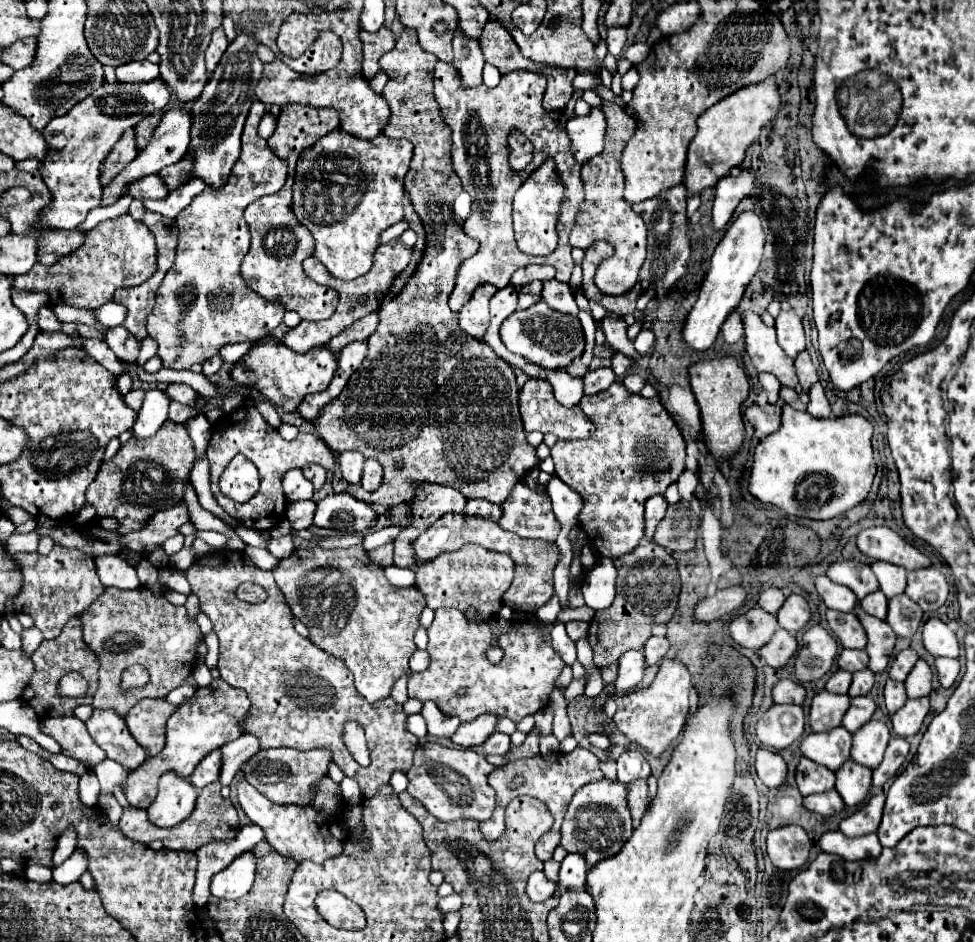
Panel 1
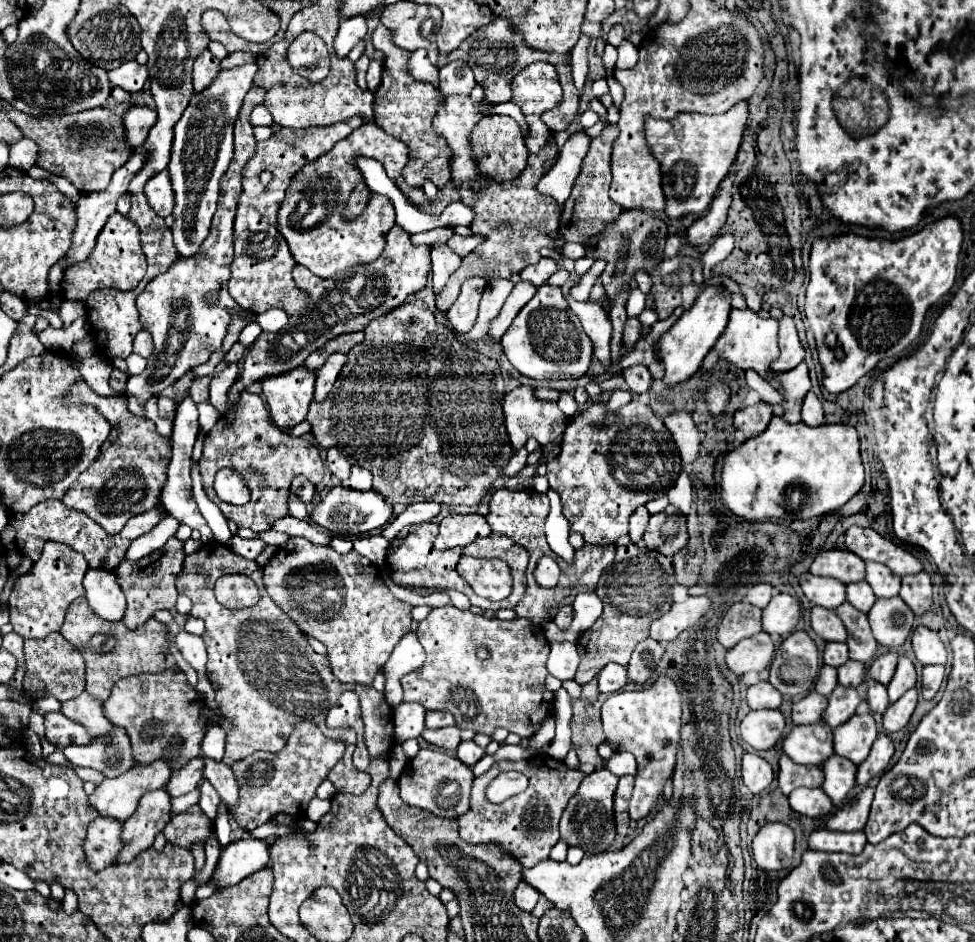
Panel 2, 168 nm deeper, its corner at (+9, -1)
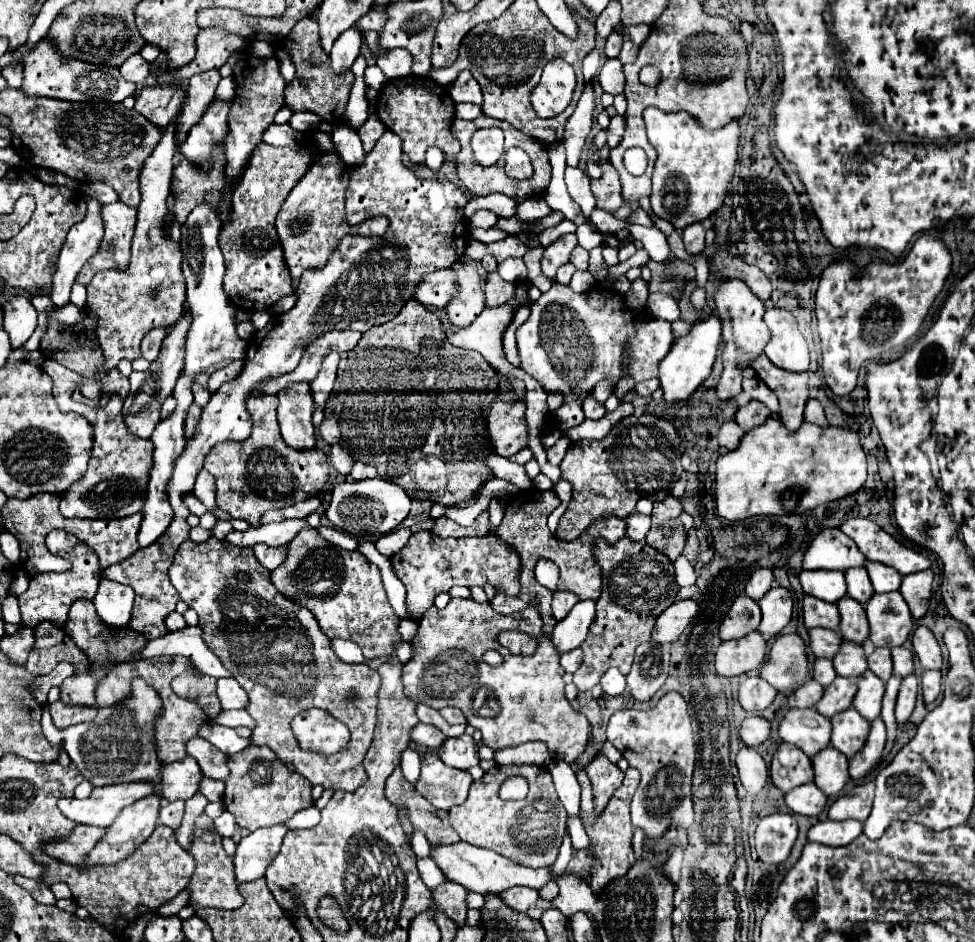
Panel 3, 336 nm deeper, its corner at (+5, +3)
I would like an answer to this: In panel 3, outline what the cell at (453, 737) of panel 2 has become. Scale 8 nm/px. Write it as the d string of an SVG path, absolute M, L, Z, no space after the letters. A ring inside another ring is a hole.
M417 723L411 729L411 741L415 741L421 747L427 747L427 749L439 749L439 745L445 741L445 735L441 731L437 731L437 727L433 727L433 725Z

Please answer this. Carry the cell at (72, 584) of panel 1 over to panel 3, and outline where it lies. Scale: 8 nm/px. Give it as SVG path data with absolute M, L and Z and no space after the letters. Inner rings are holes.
M51 531L47 535L47 547L51 549L51 553L61 555L63 559L71 561L71 569L65 573L39 573L39 575L31 577L31 585L29 585L27 593L23 593L19 597L23 625L27 625L27 627L37 627L43 621L51 621L53 625L63 627L73 601L93 599L99 589L101 567L99 567L99 559L97 559L95 551L89 545L83 545L83 541L79 541L75 535L69 535L63 531Z

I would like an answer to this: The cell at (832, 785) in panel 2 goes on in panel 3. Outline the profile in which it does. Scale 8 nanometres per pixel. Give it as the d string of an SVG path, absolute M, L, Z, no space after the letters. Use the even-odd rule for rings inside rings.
M825 747L823 751L819 751L811 759L811 763L815 773L813 781L825 795L837 795L849 781L847 757L833 747Z

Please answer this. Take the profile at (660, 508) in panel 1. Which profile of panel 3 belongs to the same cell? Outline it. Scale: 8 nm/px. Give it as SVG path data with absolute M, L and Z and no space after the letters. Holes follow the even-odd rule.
M631 513L625 517L627 523L627 537L633 541L645 541L645 535L651 527L651 517L649 515L639 515L639 513Z

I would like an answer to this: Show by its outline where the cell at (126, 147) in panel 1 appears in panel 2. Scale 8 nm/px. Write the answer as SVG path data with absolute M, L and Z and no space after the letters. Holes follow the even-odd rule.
M135 107L131 113L127 113L127 117L123 117L125 143L129 147L143 145L151 125L155 123L155 117L157 117L157 113L151 111L149 107Z

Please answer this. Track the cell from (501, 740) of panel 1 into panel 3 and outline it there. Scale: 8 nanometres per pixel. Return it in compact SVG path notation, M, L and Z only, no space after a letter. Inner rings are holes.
M461 735L461 737L449 737L443 743L443 751L439 753L441 761L449 767L467 771L473 765L479 765L479 755L477 755L477 743L473 741L471 735Z

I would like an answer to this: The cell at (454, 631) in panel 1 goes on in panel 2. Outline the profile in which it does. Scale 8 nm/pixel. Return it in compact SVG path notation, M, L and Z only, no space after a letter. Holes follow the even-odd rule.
M453 605L431 609L431 613L419 623L417 637L427 651L427 661L417 671L401 679L403 701L417 701L427 711L451 711L455 715L459 729L475 729L479 733L491 733L495 727L505 727L509 733L527 737L537 733L541 721L553 709L553 695L545 689L547 677L547 655L549 641L545 633L527 619L485 619L471 611L461 611ZM477 647L489 647L493 657L489 661L479 661L475 655Z

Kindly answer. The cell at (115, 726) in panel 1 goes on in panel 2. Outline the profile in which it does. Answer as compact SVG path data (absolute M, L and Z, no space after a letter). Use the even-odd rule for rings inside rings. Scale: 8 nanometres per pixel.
M81 693L81 697L75 697L75 701L63 703L61 711L69 719L83 725L91 739L107 737L113 731L111 721L107 721L103 713L103 705L99 701L93 701L93 697L87 697L87 693Z

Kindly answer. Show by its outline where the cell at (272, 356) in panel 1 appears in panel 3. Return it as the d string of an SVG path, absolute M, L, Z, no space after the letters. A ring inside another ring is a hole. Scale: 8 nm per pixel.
M309 383L289 385L287 389L279 391L277 397L277 417L283 441L297 451L315 449L315 427L311 423L313 401Z

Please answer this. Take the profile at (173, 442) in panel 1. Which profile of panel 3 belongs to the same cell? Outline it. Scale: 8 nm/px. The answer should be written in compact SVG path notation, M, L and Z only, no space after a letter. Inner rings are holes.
M45 359L43 371L53 379L53 397L59 409L81 413L93 425L95 433L93 453L85 475L61 495L61 515L81 519L119 519L139 513L143 509L143 495L147 491L149 471L153 465L153 443L139 441L127 433L121 417L121 397L111 397L107 407L89 407L73 399L73 387L81 379L75 371L59 365L53 359Z

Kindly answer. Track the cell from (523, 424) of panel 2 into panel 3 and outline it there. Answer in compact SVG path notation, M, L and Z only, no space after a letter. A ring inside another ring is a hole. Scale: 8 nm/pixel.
M495 399L487 413L487 435L491 451L501 457L511 457L527 447L525 403L503 403Z

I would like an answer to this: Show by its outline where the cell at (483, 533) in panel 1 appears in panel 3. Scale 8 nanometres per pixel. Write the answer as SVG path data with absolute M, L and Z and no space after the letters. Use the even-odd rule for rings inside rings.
M417 531L411 535L409 543L391 557L395 575L407 587L407 615L413 621L419 621L423 613L433 605L435 597L443 591L449 591L455 585L485 585L487 581L497 587L497 591L505 591L515 595L519 591L519 559L503 541L495 535L483 537L461 537L461 539L439 539L431 531Z

